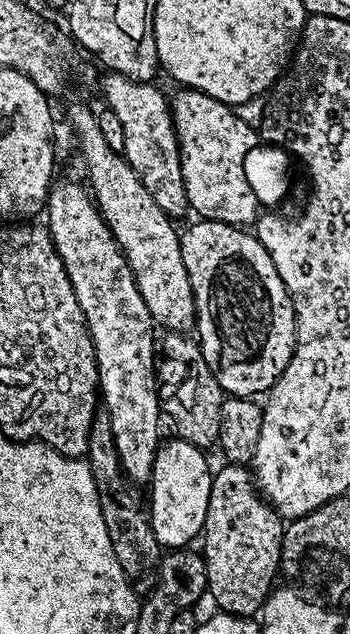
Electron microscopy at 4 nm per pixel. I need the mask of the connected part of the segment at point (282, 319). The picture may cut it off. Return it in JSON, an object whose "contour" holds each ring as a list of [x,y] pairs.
{"contour":[[[201,219],[190,225],[186,231],[180,232],[181,236],[181,253],[183,255],[183,265],[187,267],[187,281],[191,283],[191,293],[195,297],[195,309],[197,318],[195,320],[195,338],[201,348],[203,357],[215,377],[215,381],[220,385],[222,392],[229,397],[261,397],[275,385],[277,378],[287,369],[287,361],[291,361],[293,350],[297,344],[297,322],[293,312],[293,302],[275,269],[275,261],[263,249],[263,245],[257,239],[256,234],[249,235],[240,226],[231,223],[221,223],[217,219]]]}

